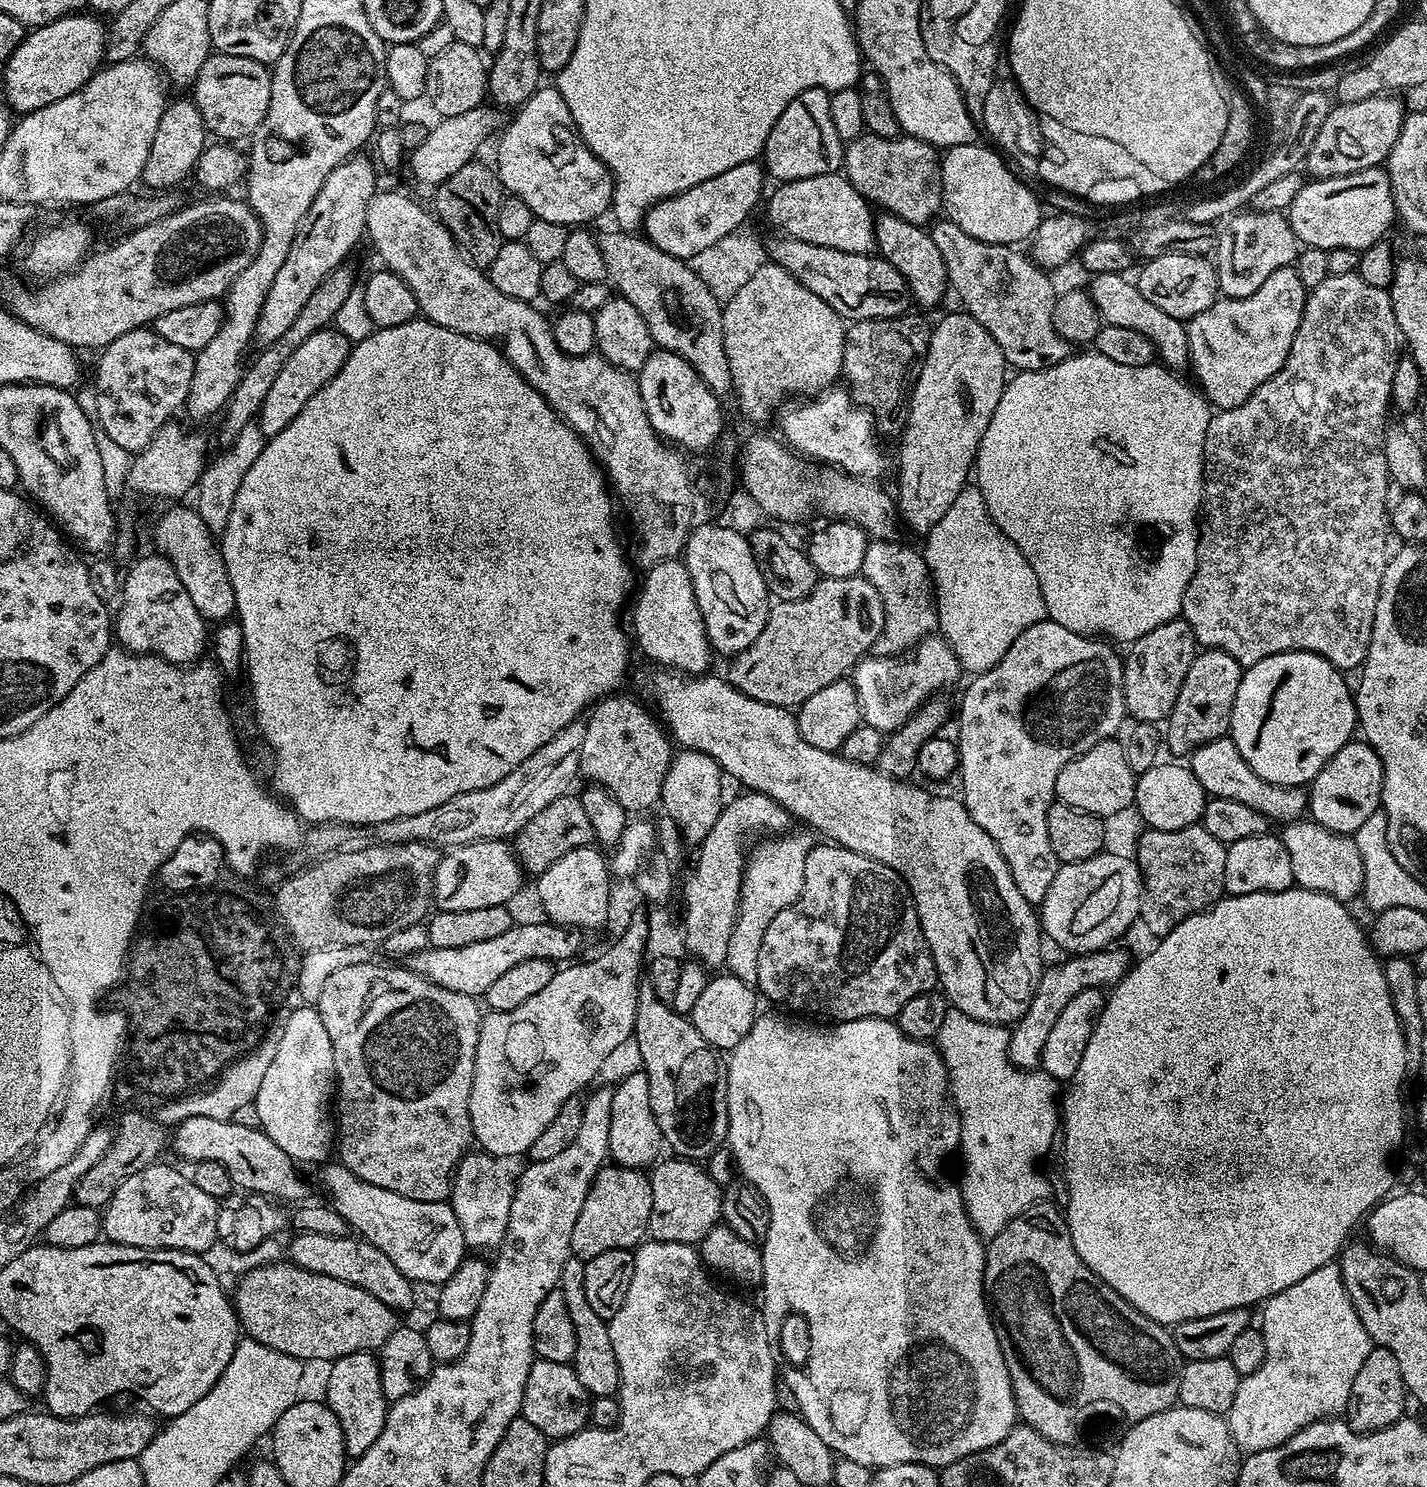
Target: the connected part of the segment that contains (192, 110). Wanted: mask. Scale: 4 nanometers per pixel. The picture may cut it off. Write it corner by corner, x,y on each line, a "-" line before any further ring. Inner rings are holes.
195,99
176,100
167,105
158,122
158,130
154,130
154,142
150,142
150,154
146,154
146,166
142,166
140,180
148,190
172,190
175,184
180,184
184,179
191,177
196,171
196,164
206,147
206,129
202,122
202,114
198,110

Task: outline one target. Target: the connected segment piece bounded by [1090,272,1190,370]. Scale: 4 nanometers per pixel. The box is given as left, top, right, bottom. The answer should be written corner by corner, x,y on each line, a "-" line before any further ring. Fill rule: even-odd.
1098,272
1091,277
1092,288
1090,295
1094,306
1100,312
1100,319
1104,324
1114,326
1127,326
1129,330
1138,330
1138,334
1146,334
1150,342
1156,348
1159,363
1169,370
1187,369
1190,364
1188,355
1188,330
1185,321
1178,318
1170,318
1163,310
1158,310
1154,302
1142,298
1142,294
1136,288
1127,275
1118,272

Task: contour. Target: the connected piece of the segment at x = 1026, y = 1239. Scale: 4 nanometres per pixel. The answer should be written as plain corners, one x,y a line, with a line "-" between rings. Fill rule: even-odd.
1037,1202
1030,1205
1022,1214
1018,1214
996,1236
987,1241
984,1253
984,1295
990,1305
994,1334
998,1338
998,1346
1002,1346
1002,1358
1006,1360
1006,1370
1010,1374
1010,1386
1016,1399
1016,1415
1027,1427
1032,1428
1042,1438
1060,1444
1064,1448
1084,1448
1092,1446
1095,1440
1103,1438
1107,1432
1119,1433
1133,1424
1142,1422
1142,1418
1150,1418
1150,1414
1158,1414
1162,1410
1173,1407
1180,1398
1180,1370
1182,1357
1174,1342
1171,1331
1165,1325
1146,1318
1122,1294
1118,1294
1074,1250
1074,1242
1070,1238
1068,1221
1065,1213
1052,1202

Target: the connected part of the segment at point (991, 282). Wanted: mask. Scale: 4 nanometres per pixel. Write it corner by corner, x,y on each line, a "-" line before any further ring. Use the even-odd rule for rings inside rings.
940,218
931,225
930,235
934,238
934,246
938,246
938,254
942,254
942,262
946,262
946,274
951,291
961,300
968,315
982,322
998,342
998,350
1002,350
1005,365
1021,372
1046,370
1050,366
1058,366
1058,362
1073,355
1073,345
1068,343
1058,330
1054,330
1054,306
1058,295
1058,288
1052,285
1047,271
1041,268
1027,251
1019,252
1019,247
1011,244
991,244
979,241
966,234
961,226
947,218

